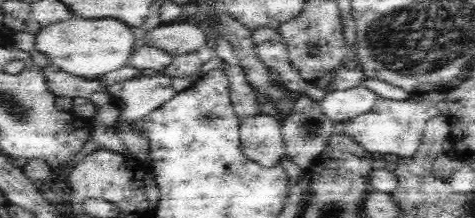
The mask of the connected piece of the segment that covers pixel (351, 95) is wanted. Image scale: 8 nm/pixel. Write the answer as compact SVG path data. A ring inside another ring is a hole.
M362 84L353 89L327 93L321 101L321 112L336 124L369 113L378 95Z

